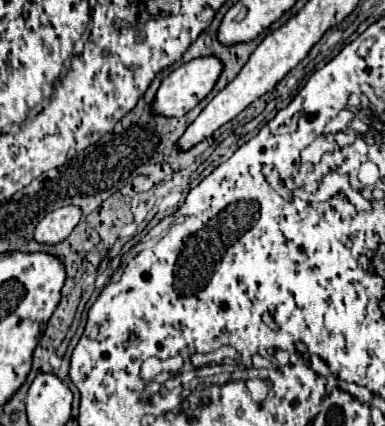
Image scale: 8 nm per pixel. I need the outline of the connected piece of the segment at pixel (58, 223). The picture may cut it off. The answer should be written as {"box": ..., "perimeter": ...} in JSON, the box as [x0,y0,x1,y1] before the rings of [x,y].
{"box":[35,205,83,243],"perimeter":[[[77,205],[59,207],[59,209],[47,213],[35,227],[35,239],[39,243],[59,243],[73,231],[73,227],[79,223],[81,215],[83,215],[83,211]]]}

